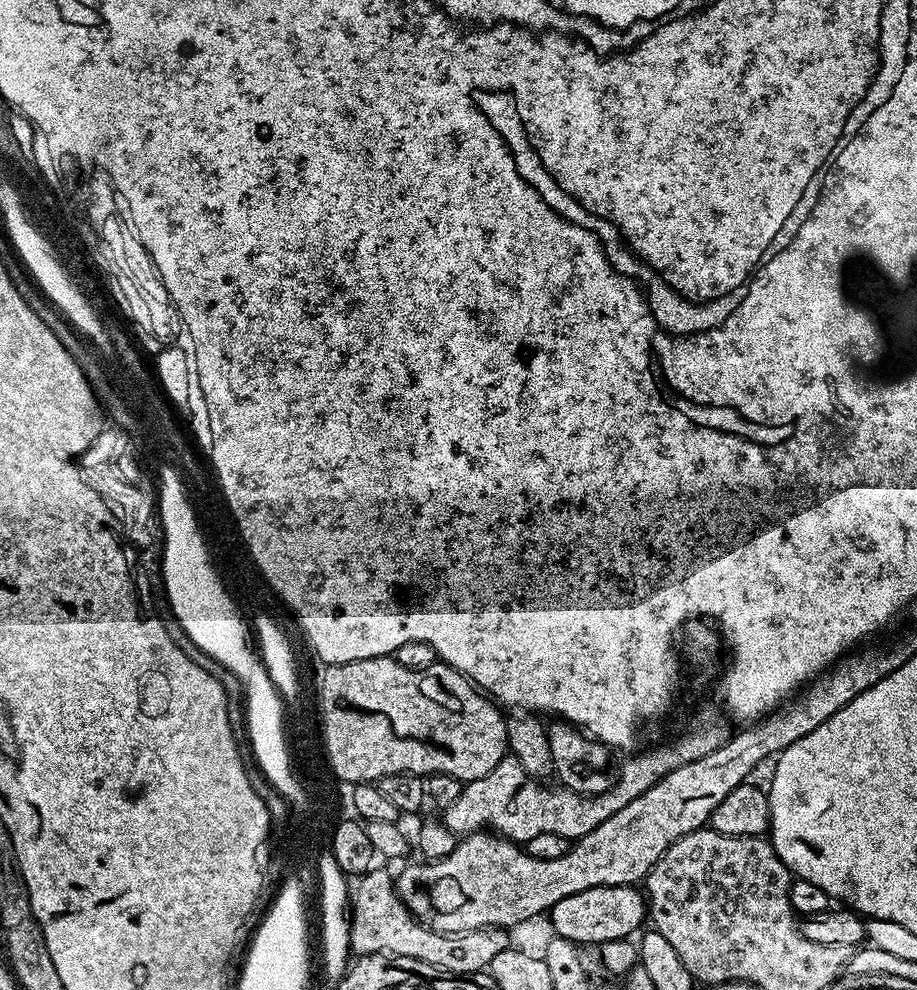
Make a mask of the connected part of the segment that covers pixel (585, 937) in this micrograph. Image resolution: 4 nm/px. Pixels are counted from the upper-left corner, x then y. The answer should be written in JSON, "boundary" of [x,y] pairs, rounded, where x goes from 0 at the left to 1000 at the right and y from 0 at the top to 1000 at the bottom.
{"boundary":[[[687,893],[652,895],[635,899],[630,903],[622,903],[622,907],[613,907],[613,911],[609,911],[600,918],[600,928],[605,944],[622,949],[624,954],[655,956],[664,949],[688,946],[688,941],[701,929],[703,932],[704,905],[697,896]]]}

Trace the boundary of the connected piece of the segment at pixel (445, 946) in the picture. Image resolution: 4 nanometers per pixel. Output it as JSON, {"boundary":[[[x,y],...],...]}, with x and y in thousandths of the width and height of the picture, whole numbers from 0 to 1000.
{"boundary":[[[398,881],[389,893],[393,894],[389,897],[387,894],[382,905],[381,935],[382,958],[389,967],[418,962],[442,971],[459,970],[462,974],[472,974],[475,980],[489,984],[523,984],[556,956],[555,942],[549,937],[518,937],[511,941],[490,943],[474,941],[466,933],[459,933],[436,910],[429,882]]]}

